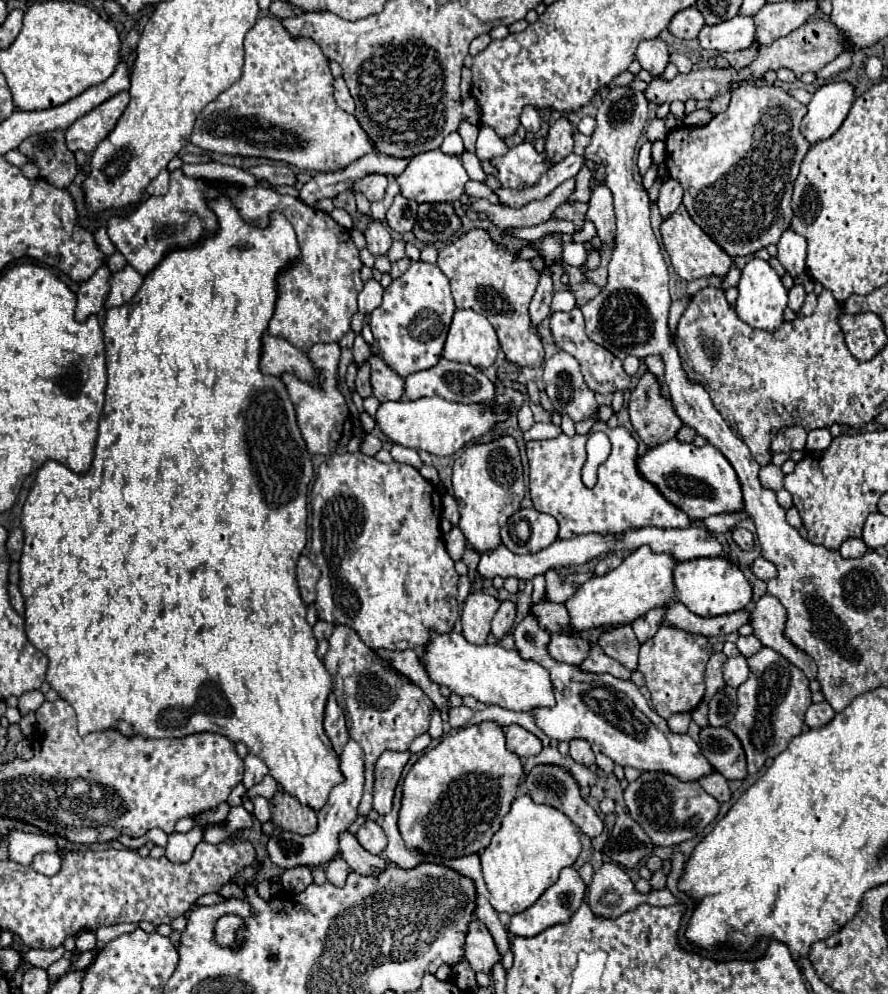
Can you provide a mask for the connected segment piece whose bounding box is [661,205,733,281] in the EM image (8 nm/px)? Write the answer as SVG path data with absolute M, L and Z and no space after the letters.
M683 205L673 215L663 219L661 237L663 237L665 249L671 257L671 265L675 269L675 273L687 281L707 277L707 275L717 275L723 279L733 265L733 259L729 255L725 255L725 251L721 251L721 247L693 223L693 219L689 217L689 213Z

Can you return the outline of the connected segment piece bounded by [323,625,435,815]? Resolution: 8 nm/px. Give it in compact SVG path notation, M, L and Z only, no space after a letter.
M337 625L329 637L329 651L323 659L325 665L337 665L337 675L343 679L345 691L339 695L339 703L347 713L347 727L353 741L357 741L365 753L365 791L361 799L361 815L371 811L373 793L373 767L379 755L387 749L407 751L411 741L429 729L429 717L435 709L433 701L413 685L405 675L391 669L391 665L375 655L359 635L345 625Z

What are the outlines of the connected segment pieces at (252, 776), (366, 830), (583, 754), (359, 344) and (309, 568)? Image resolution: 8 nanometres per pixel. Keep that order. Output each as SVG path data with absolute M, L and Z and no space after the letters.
M247 755L245 757L245 775L243 775L243 785L249 789L253 785L257 785L265 775L267 775L267 765L255 757L255 755Z
M367 819L367 821L359 827L357 839L359 839L359 843L361 843L367 851L371 851L371 853L375 853L375 855L379 855L379 853L385 849L385 845L387 845L387 837L385 837L383 829L381 829L375 821L371 821L371 819Z
M573 739L571 743L569 743L569 755L571 755L571 759L575 761L575 763L581 763L581 765L585 765L585 767L589 767L589 765L593 765L595 763L595 753L593 753L593 749L591 749L591 745L585 741L585 739Z
M361 335L355 337L355 345L353 345L353 355L355 355L355 363L361 365L367 357L369 357L369 345L365 343L365 339Z
M299 557L297 563L297 581L299 581L299 589L301 589L301 599L311 605L315 601L315 585L319 579L319 569L305 557Z

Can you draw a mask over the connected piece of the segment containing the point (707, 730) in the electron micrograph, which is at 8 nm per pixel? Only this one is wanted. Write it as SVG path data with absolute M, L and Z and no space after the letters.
M703 727L699 733L699 747L705 759L727 779L745 779L745 751L737 735L727 727Z

